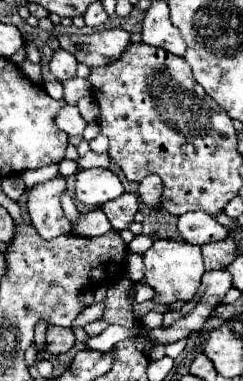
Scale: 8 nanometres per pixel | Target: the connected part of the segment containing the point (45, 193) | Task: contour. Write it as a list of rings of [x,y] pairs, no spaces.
[[[55,176],[49,182],[37,184],[29,190],[27,210],[31,216],[31,224],[37,234],[45,240],[53,240],[61,234],[71,232],[71,222],[65,218],[61,210],[61,192],[65,190],[65,178]]]

